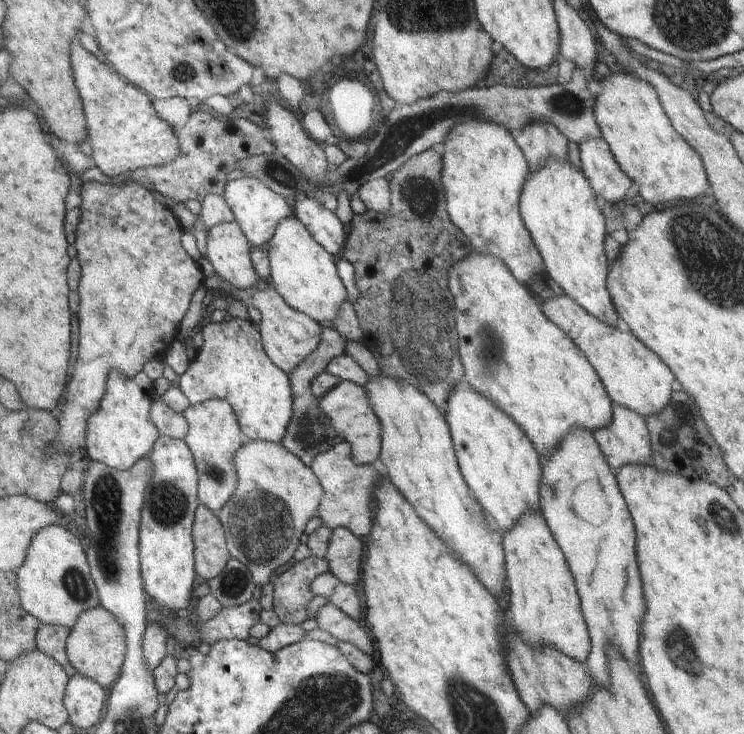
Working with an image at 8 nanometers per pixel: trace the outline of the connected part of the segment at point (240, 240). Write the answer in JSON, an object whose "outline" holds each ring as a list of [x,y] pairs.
{"outline":[[[222,222],[209,231],[208,259],[218,275],[240,290],[256,286],[258,274],[250,262],[250,244],[234,222]]]}

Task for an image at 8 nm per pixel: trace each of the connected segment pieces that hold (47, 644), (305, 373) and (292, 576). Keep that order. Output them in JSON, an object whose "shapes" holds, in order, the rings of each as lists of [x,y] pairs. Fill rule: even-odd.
{"shapes":[[[[42,623],[38,632],[38,645],[42,652],[56,658],[72,678],[79,672],[69,658],[68,644],[71,633],[72,629],[66,628],[66,626],[52,626]]],[[[325,328],[324,337],[321,344],[318,344],[317,351],[296,371],[290,373],[290,376],[294,376],[294,420],[290,420],[290,432],[286,432],[281,444],[308,466],[324,452],[328,452],[337,442],[337,430],[334,429],[330,418],[322,412],[321,401],[314,396],[312,384],[314,379],[327,370],[334,359],[346,353],[346,342],[347,339],[337,329]]],[[[310,556],[275,574],[272,579],[274,591],[267,603],[281,623],[300,625],[309,618],[308,605],[315,598],[311,595],[310,584],[330,570],[328,564],[326,558]]]]}

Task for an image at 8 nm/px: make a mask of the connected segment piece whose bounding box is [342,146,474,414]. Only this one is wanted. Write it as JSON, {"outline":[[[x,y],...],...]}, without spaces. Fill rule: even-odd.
{"outline":[[[439,146],[431,147],[424,150],[421,154],[410,158],[398,171],[394,172],[394,178],[389,182],[390,189],[392,190],[392,207],[390,210],[388,212],[380,212],[380,214],[374,211],[365,211],[363,214],[356,213],[353,216],[349,225],[350,236],[348,236],[348,242],[346,242],[346,248],[342,252],[342,257],[350,261],[350,264],[354,266],[354,284],[356,284],[356,290],[358,290],[358,298],[356,298],[353,308],[362,328],[363,341],[368,350],[372,352],[380,371],[382,374],[386,374],[388,378],[397,378],[397,380],[403,380],[408,384],[418,387],[430,396],[430,400],[438,406],[442,414],[445,414],[446,399],[449,399],[449,394],[453,391],[454,387],[458,387],[458,384],[464,382],[464,376],[466,375],[465,367],[461,360],[460,341],[455,328],[455,301],[452,290],[446,284],[450,266],[454,262],[462,260],[465,256],[470,256],[474,250],[469,242],[469,238],[453,224],[452,218],[449,217],[445,184],[442,181],[443,174],[444,160],[442,159]]]}

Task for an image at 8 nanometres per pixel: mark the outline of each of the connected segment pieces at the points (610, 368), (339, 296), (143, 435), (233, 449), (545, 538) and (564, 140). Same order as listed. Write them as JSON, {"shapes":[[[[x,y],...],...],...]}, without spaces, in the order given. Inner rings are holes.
{"shapes":[[[[566,294],[554,295],[543,305],[545,316],[582,349],[593,367],[597,369],[598,376],[601,377],[613,403],[640,413],[646,422],[650,415],[664,411],[672,400],[670,384],[674,382],[674,374],[650,348],[638,340],[637,336],[625,328],[620,330],[617,327],[612,328],[610,324],[604,324]]],[[[295,216],[282,220],[277,233],[269,241],[270,283],[293,309],[305,313],[314,321],[334,321],[342,304],[346,302],[346,290],[338,278],[334,258],[318,244],[317,240]]],[[[114,370],[110,374],[108,392],[100,410],[90,418],[87,451],[93,460],[108,464],[112,469],[130,471],[140,460],[154,453],[161,430],[154,423],[153,407],[157,399],[154,381],[142,372],[136,378]]],[[[218,398],[202,402],[197,406],[192,405],[184,414],[192,424],[185,442],[188,442],[197,458],[198,471],[201,474],[201,502],[218,513],[238,486],[238,474],[234,470],[234,454],[243,446],[240,440],[240,425],[230,404]]],[[[540,510],[526,511],[510,530],[501,532],[501,536],[505,551],[505,582],[509,594],[510,620],[513,620],[514,628],[530,646],[552,645],[584,664],[592,650],[592,638],[589,636],[589,629],[586,630],[585,616],[580,610],[581,602],[578,600],[576,581],[563,552],[548,528],[544,515]]],[[[528,122],[515,137],[529,164],[529,172],[538,170],[546,160],[567,160],[569,138],[550,122]]]]}

